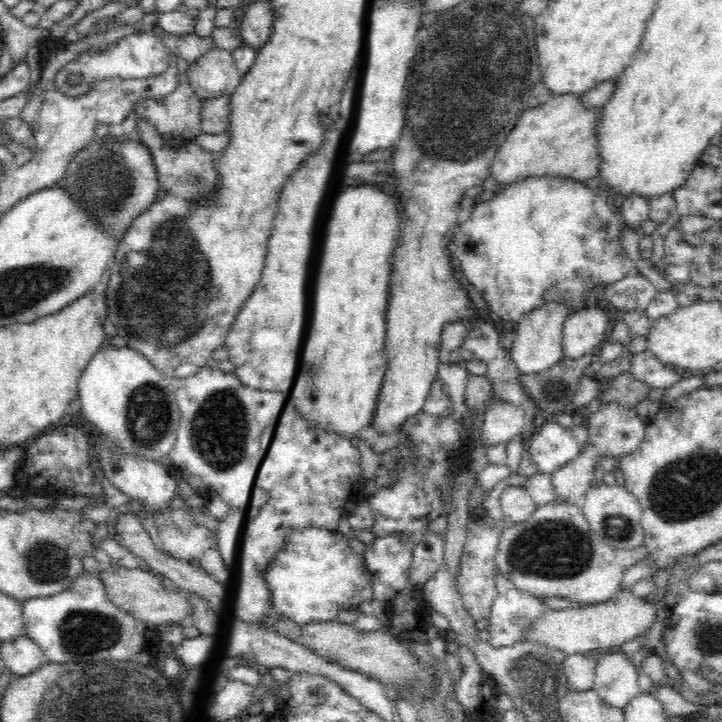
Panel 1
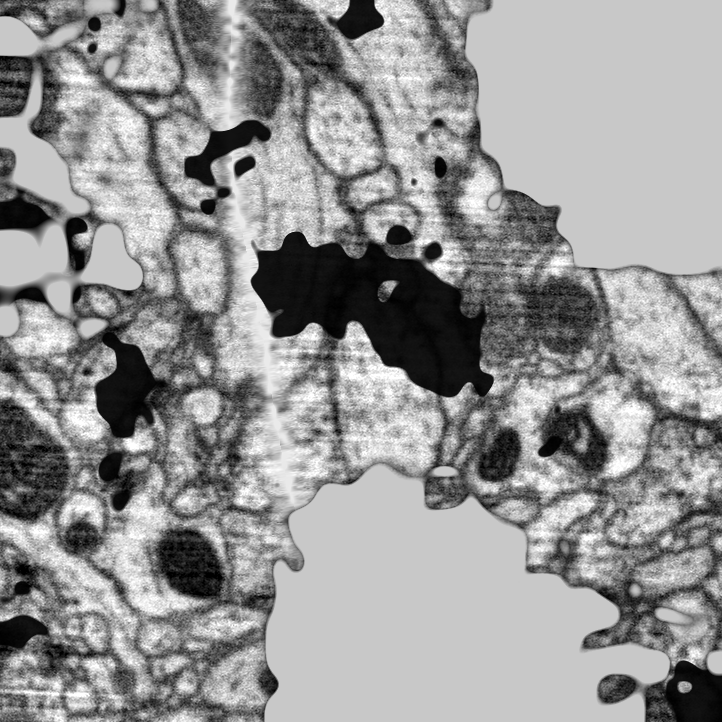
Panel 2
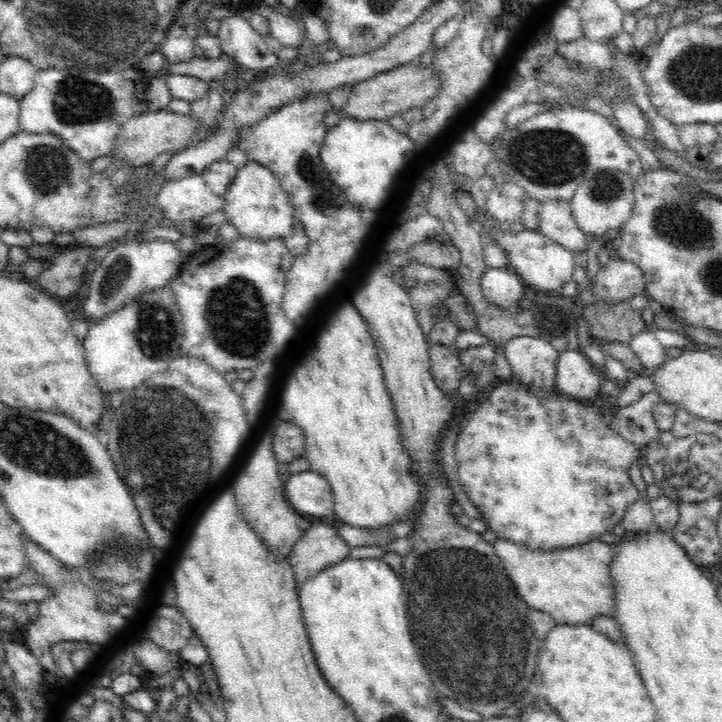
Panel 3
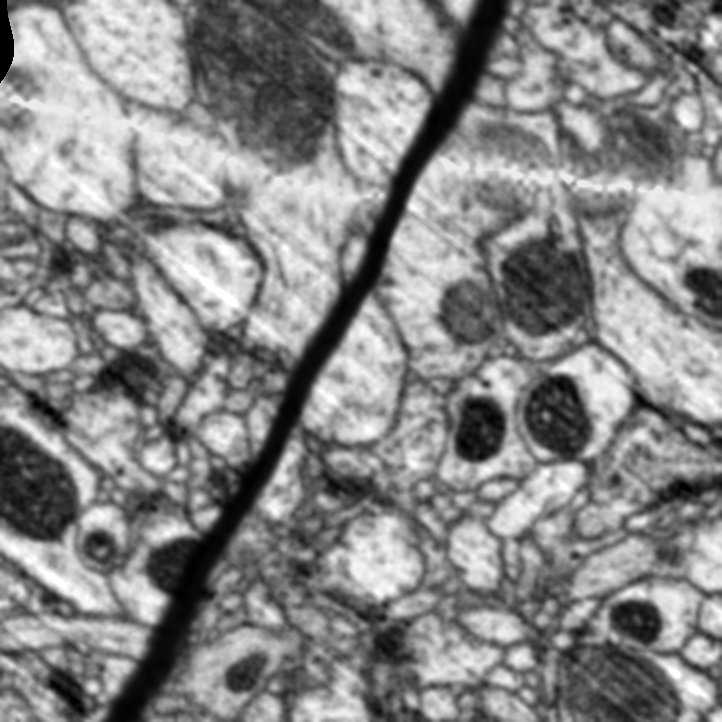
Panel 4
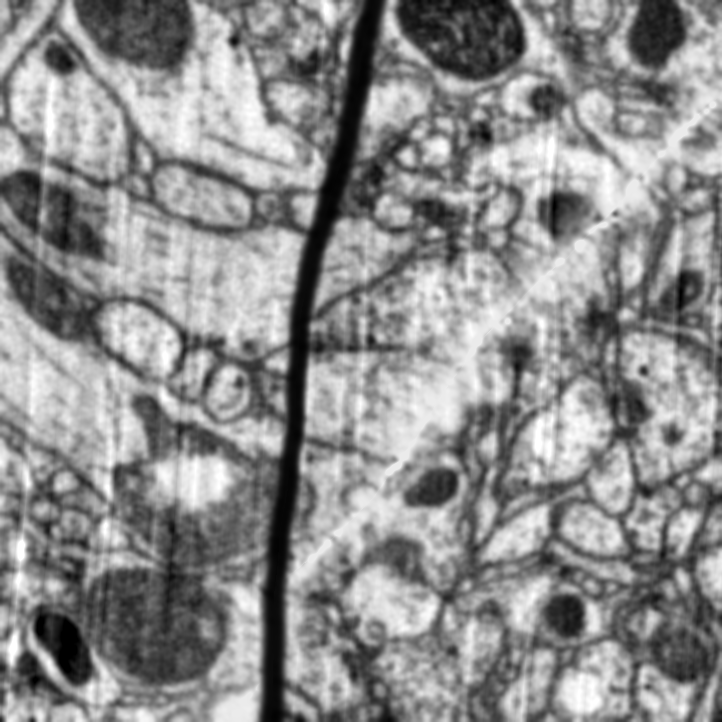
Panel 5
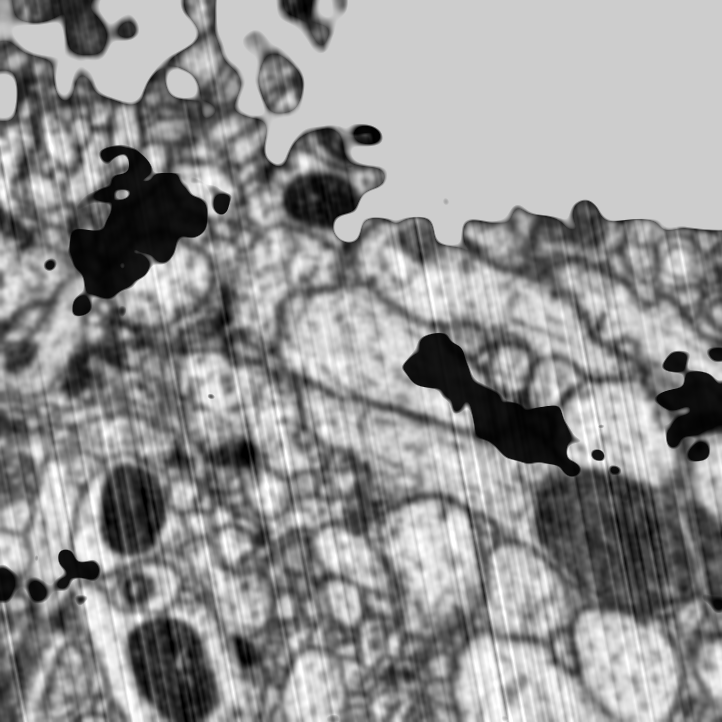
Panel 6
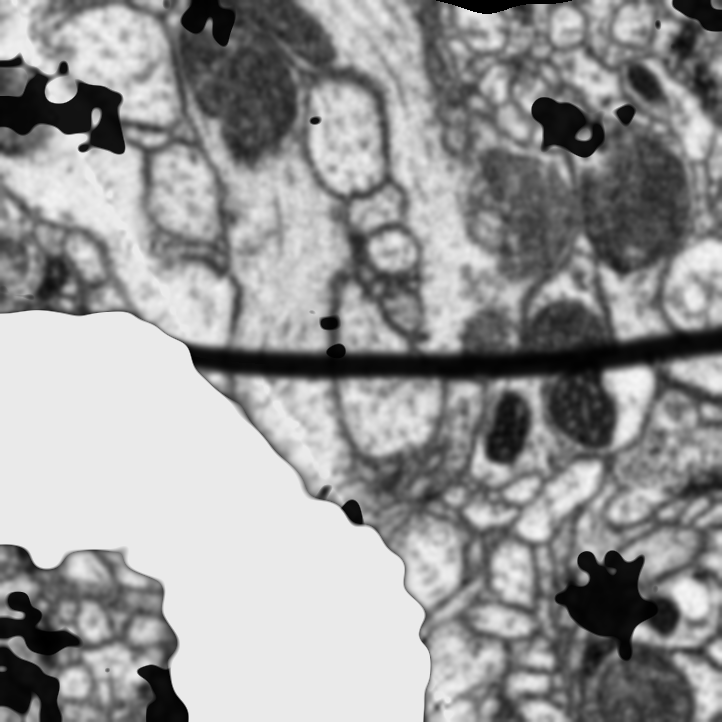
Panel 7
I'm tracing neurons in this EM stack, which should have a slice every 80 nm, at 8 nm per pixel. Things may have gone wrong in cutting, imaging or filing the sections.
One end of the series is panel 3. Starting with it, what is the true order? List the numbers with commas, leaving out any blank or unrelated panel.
3, 1, 6, 4, 7, 2, 5

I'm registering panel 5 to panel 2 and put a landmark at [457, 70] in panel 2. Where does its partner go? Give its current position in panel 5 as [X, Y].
[65, 447]

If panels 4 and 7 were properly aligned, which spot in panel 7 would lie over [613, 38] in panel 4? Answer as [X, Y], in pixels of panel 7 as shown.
[632, 70]

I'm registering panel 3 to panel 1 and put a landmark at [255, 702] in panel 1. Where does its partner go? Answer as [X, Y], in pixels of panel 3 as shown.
[302, 25]

